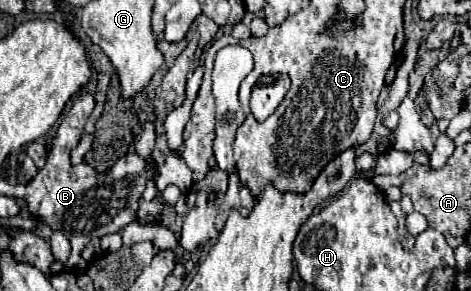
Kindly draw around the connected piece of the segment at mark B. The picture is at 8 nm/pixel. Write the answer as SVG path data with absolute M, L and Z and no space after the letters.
M82 92L78 100L74 100L70 112L60 122L52 146L48 150L46 164L26 184L24 196L34 218L40 218L54 232L62 232L70 240L72 252L66 262L66 270L72 274L80 272L80 268L86 268L82 250L92 238L120 232L124 226L136 220L138 200L146 188L146 180L152 176L152 172L146 170L144 160L132 152L122 156L120 162L114 164L110 172L106 172L104 176L100 176L100 172L96 172L86 162L76 166L70 162L70 150L74 150L74 146L78 144L78 130L84 130L84 124L92 110L94 110L92 94Z

